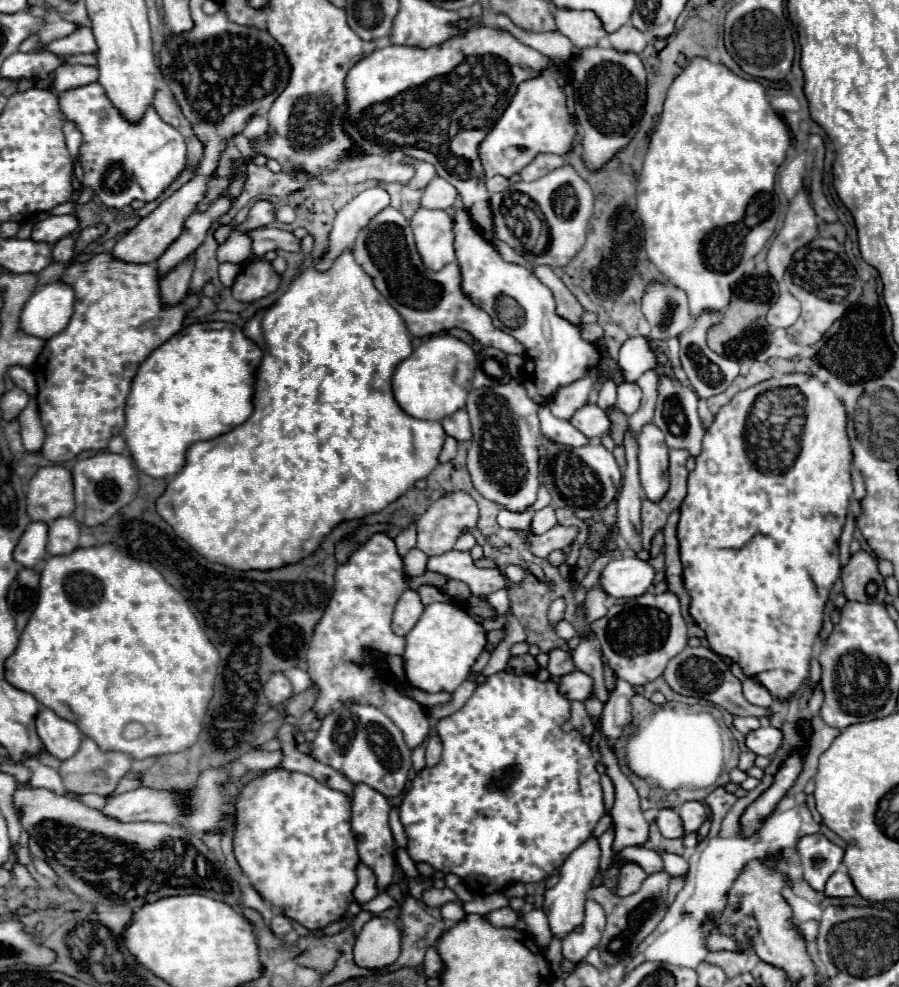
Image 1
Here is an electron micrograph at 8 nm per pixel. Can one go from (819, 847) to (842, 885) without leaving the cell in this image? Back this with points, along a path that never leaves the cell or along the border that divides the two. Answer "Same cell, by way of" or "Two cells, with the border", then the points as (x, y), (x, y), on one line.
Two cells, with the border (824, 891), (828, 878), (831, 878), (832, 874), (835, 874), (842, 866)

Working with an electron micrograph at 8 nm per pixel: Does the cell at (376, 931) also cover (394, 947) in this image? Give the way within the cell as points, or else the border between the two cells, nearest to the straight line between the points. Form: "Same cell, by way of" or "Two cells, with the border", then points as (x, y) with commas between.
Same cell, by way of (387, 939)

